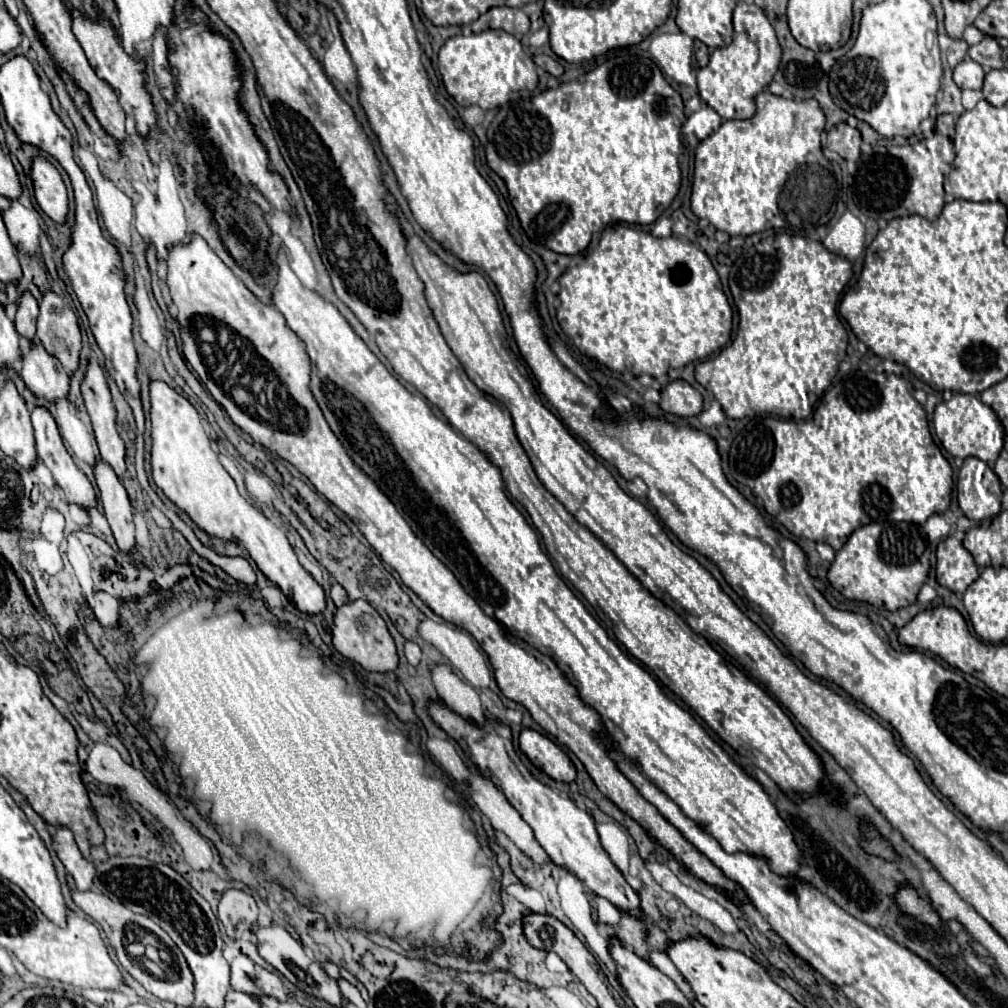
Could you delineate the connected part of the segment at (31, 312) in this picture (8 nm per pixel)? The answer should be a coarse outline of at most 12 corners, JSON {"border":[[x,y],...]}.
{"border":[[24,292],[16,312],[16,332],[36,338],[38,302]]}

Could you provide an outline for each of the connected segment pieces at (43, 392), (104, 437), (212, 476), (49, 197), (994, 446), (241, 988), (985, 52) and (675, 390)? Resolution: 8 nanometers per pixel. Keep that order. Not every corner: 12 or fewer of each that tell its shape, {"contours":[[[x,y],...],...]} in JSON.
{"contours":[[[38,342],[22,356],[22,380],[36,398],[68,398],[70,378]],[[94,360],[82,382],[100,456],[122,480],[126,444],[116,408]],[[150,384],[152,478],[300,612],[324,590],[238,492],[196,408]],[[44,158],[32,160],[38,206],[64,224],[68,192],[58,170]],[[954,394],[934,410],[952,456],[996,462],[1004,426],[990,406]],[[248,956],[230,962],[232,990],[288,998],[282,980]],[[992,36],[970,46],[968,58],[984,70],[1002,68],[1002,48]],[[684,380],[662,388],[660,408],[676,416],[702,412],[702,394]]]}

